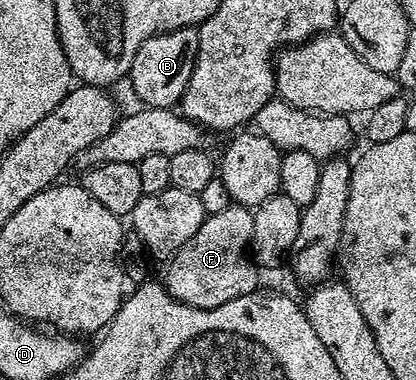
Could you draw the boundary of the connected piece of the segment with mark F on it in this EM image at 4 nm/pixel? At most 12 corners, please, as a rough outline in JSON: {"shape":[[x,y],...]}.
{"shape":[[253,209],[206,216],[164,266],[200,309],[258,292]]}

